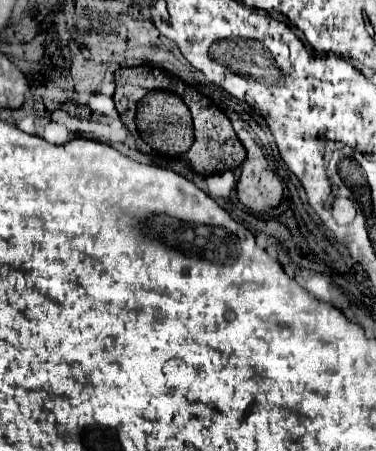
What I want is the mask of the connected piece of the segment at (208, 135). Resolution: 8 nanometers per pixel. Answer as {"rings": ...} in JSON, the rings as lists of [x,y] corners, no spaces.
{"rings":[[[188,91],[188,95],[184,97],[186,105],[192,109],[192,117],[194,117],[194,129],[196,129],[196,139],[194,145],[190,147],[190,151],[186,151],[186,159],[190,161],[190,165],[200,171],[200,173],[218,173],[218,171],[226,171],[232,167],[238,167],[242,163],[242,153],[246,157],[246,151],[242,149],[240,141],[234,137],[234,129],[230,129],[230,121],[222,111],[216,111],[216,105],[210,105],[200,93]]]}

